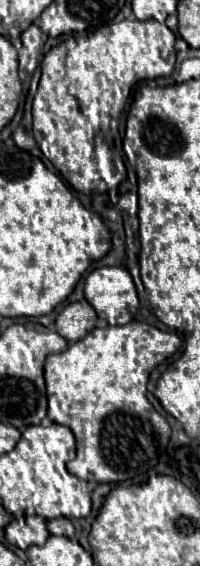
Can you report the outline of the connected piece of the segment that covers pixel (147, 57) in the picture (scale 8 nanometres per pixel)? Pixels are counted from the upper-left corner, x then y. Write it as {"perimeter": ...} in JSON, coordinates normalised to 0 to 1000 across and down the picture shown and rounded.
{"perimeter":[[[615,34],[485,55],[355,62],[215,101],[205,143],[165,175],[165,242],[215,274],[375,337],[435,345],[525,341],[635,316],[605,242],[585,233],[605,200],[680,147],[865,129],[880,115],[875,72],[880,62],[825,37]]]}

